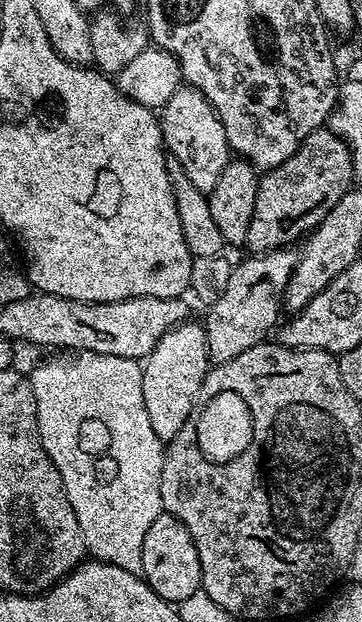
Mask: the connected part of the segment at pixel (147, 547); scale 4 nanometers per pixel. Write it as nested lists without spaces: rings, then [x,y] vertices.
[[[162,514],[154,518],[146,538],[142,542],[142,580],[147,587],[154,590],[166,603],[179,606],[190,594],[201,591],[200,563],[198,550],[190,538],[190,532],[182,522],[173,516]]]

